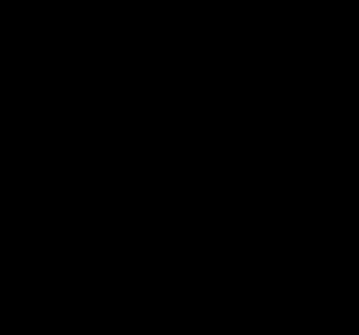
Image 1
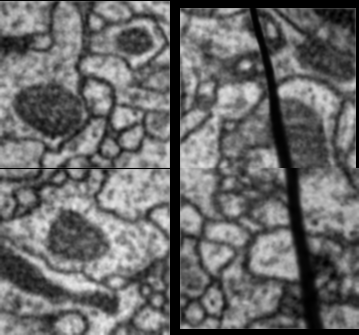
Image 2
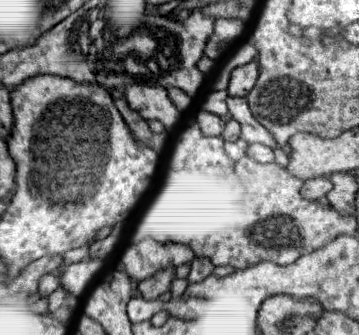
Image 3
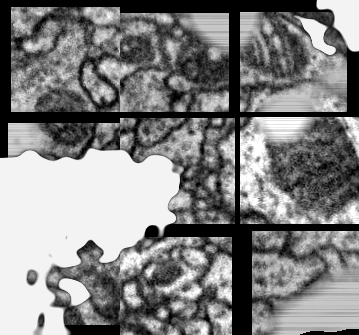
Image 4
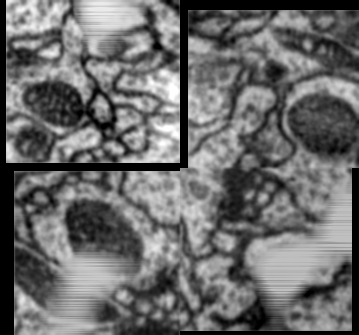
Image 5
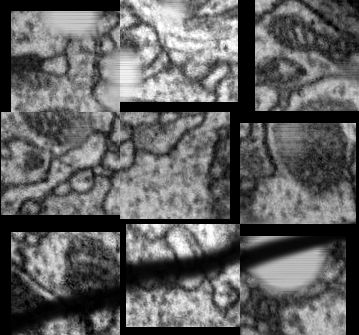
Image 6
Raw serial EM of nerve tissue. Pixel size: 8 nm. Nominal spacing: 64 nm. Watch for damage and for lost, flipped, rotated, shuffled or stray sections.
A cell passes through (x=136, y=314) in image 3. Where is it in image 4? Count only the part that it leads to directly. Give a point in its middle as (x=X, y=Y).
(x=198, y=328)

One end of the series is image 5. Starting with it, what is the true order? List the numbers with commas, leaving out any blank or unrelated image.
5, 6, 2, 3, 4

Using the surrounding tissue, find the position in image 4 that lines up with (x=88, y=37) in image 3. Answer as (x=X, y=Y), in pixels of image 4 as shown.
(x=266, y=40)

